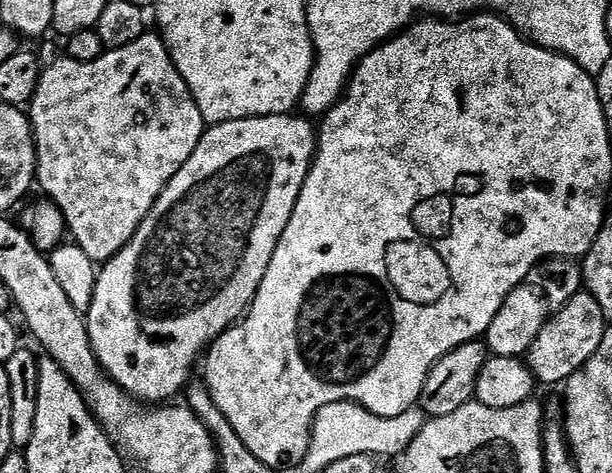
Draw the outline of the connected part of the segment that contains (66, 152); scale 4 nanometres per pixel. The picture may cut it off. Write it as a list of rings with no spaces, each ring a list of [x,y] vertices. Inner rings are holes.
[[[158,34],[141,36],[132,46],[124,46],[101,53],[99,60],[90,60],[85,64],[82,60],[73,60],[70,56],[62,56],[49,65],[43,67],[42,79],[38,82],[38,89],[34,91],[34,98],[28,108],[28,115],[34,130],[34,142],[38,150],[38,170],[36,184],[47,192],[49,199],[62,211],[62,217],[66,220],[66,227],[73,243],[88,254],[95,262],[107,262],[125,248],[138,232],[146,217],[154,208],[162,192],[174,181],[174,175],[190,161],[194,152],[202,140],[202,134],[208,125],[206,119],[200,114],[200,106],[192,98],[188,90],[188,82],[178,73],[170,52],[166,48],[166,41]]]

